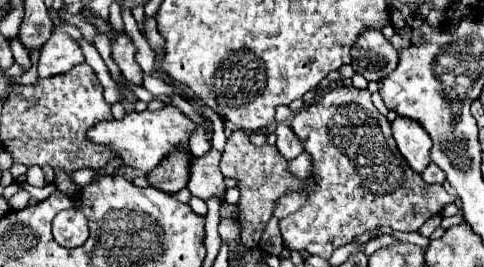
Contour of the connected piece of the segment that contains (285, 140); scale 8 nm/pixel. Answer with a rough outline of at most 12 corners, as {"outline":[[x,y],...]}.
{"outline":[[277,107],[277,149],[289,161],[303,145],[291,129],[293,111]]}

